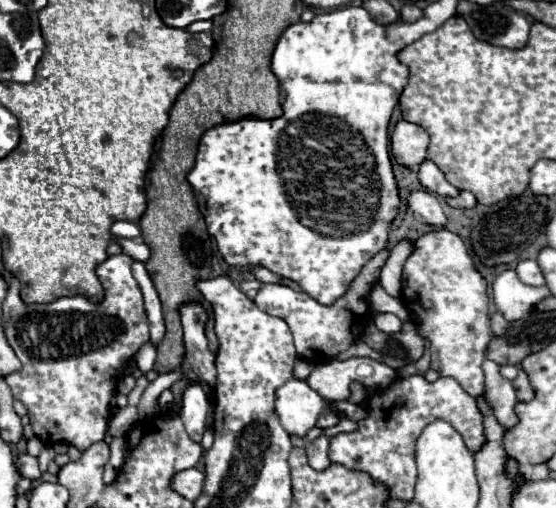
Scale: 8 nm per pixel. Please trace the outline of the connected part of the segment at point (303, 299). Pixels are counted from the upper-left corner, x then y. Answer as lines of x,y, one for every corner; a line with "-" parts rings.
383,250
375,258
371,258
371,262
363,268
363,274
359,274
359,278
355,278
355,282
351,284
351,290
347,290
347,294
331,306
321,306
307,292
295,292
289,286
279,286
279,284
271,284
271,286
263,284
259,294
255,296
255,304
263,312
267,312
271,316
279,316
289,324
291,334
295,338
295,348
297,348
299,358
303,358
305,362
311,360
315,364
333,360
361,336
361,330
363,330
365,322
369,320
367,294
369,294
371,284
379,278
379,270
383,268
387,256
389,256
389,252

